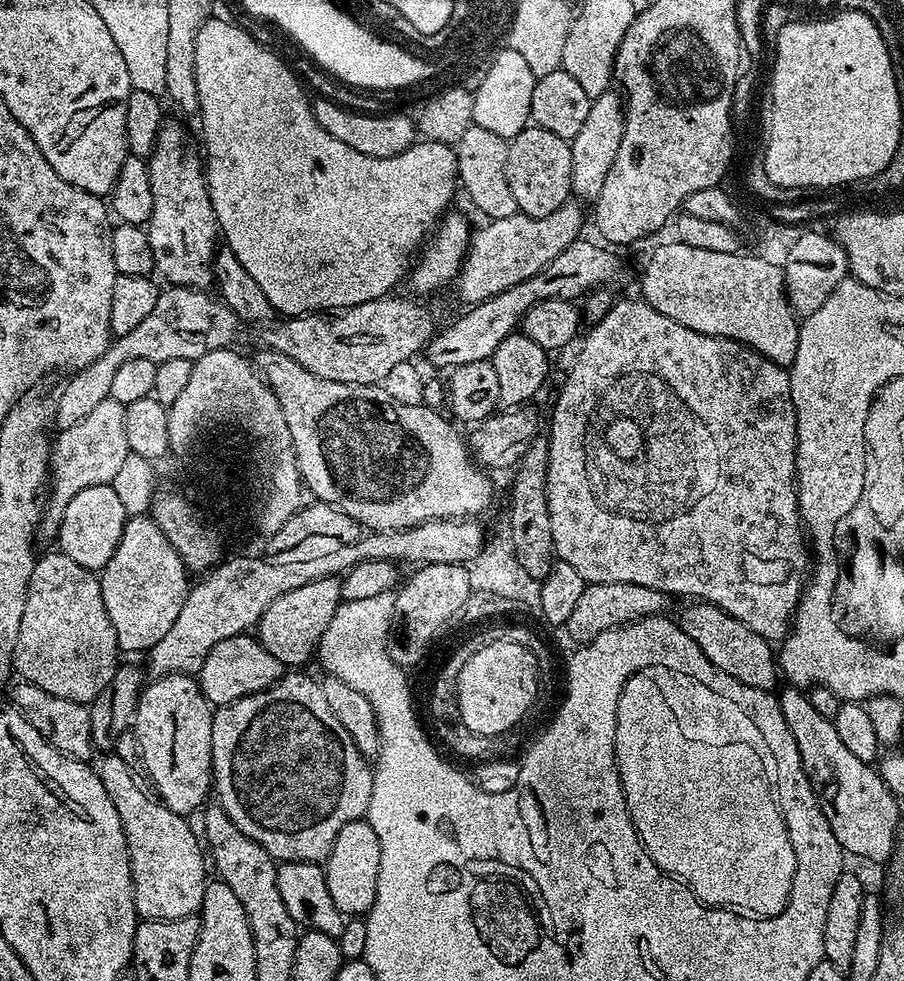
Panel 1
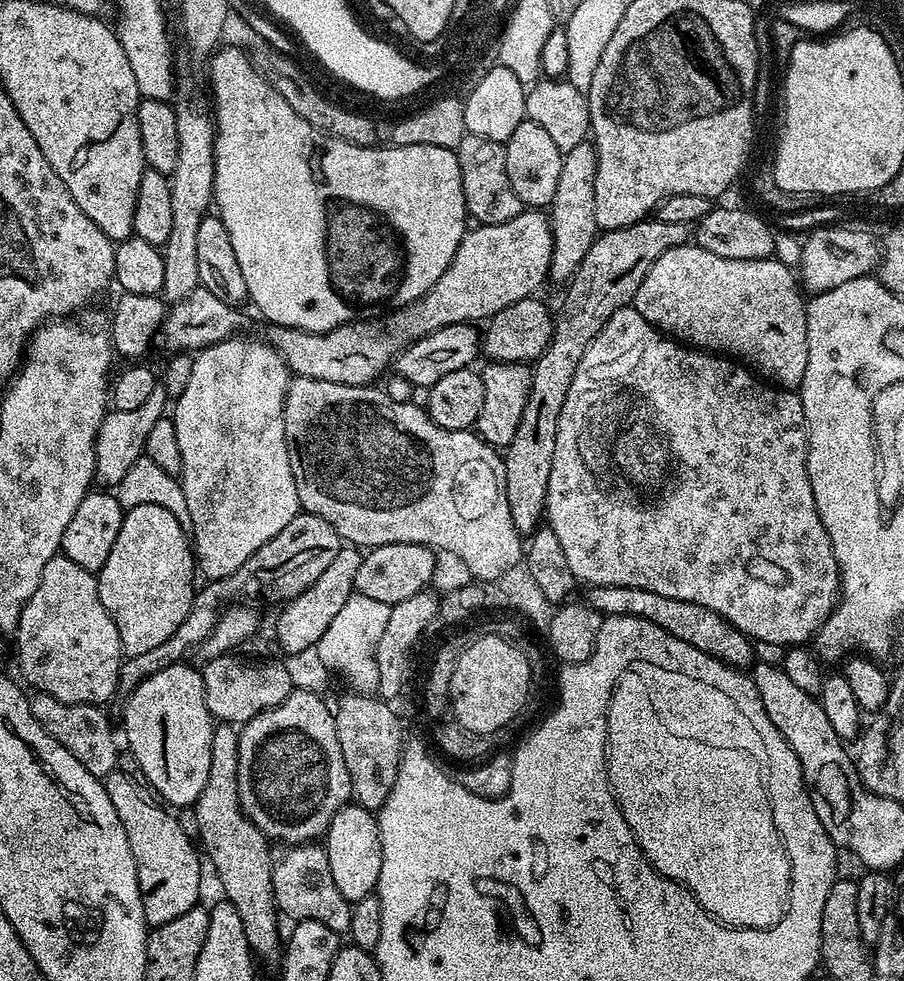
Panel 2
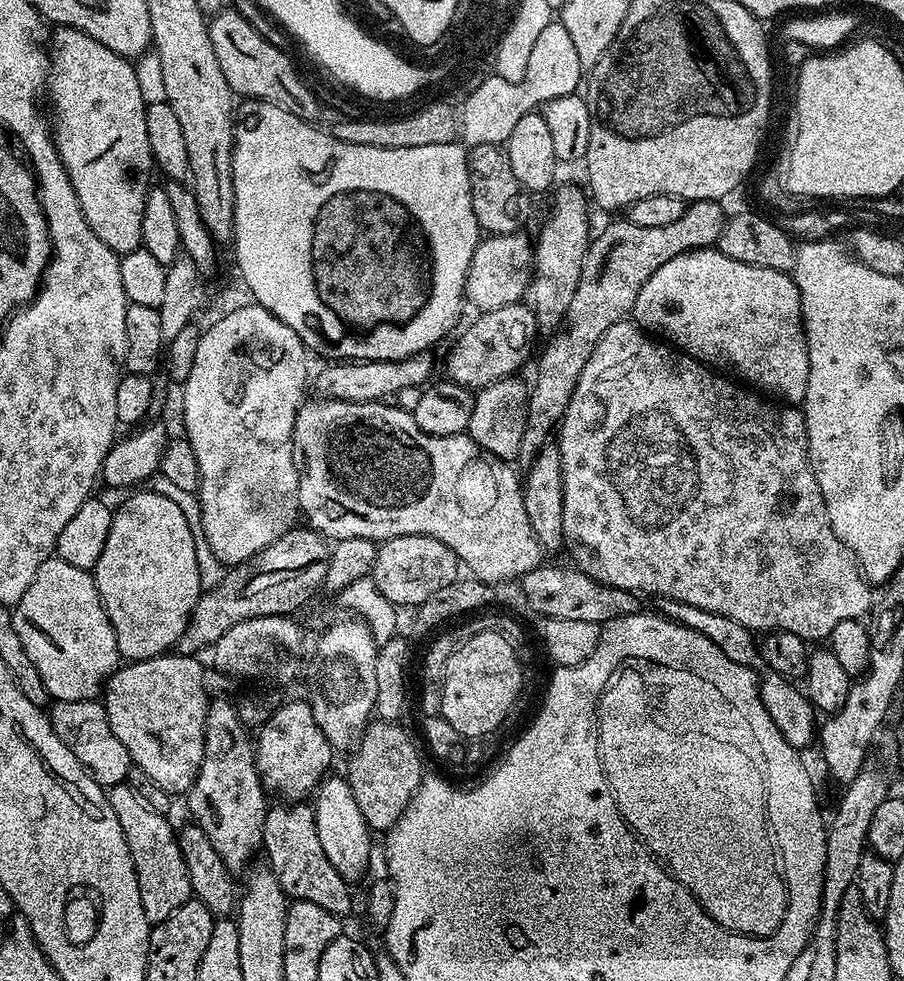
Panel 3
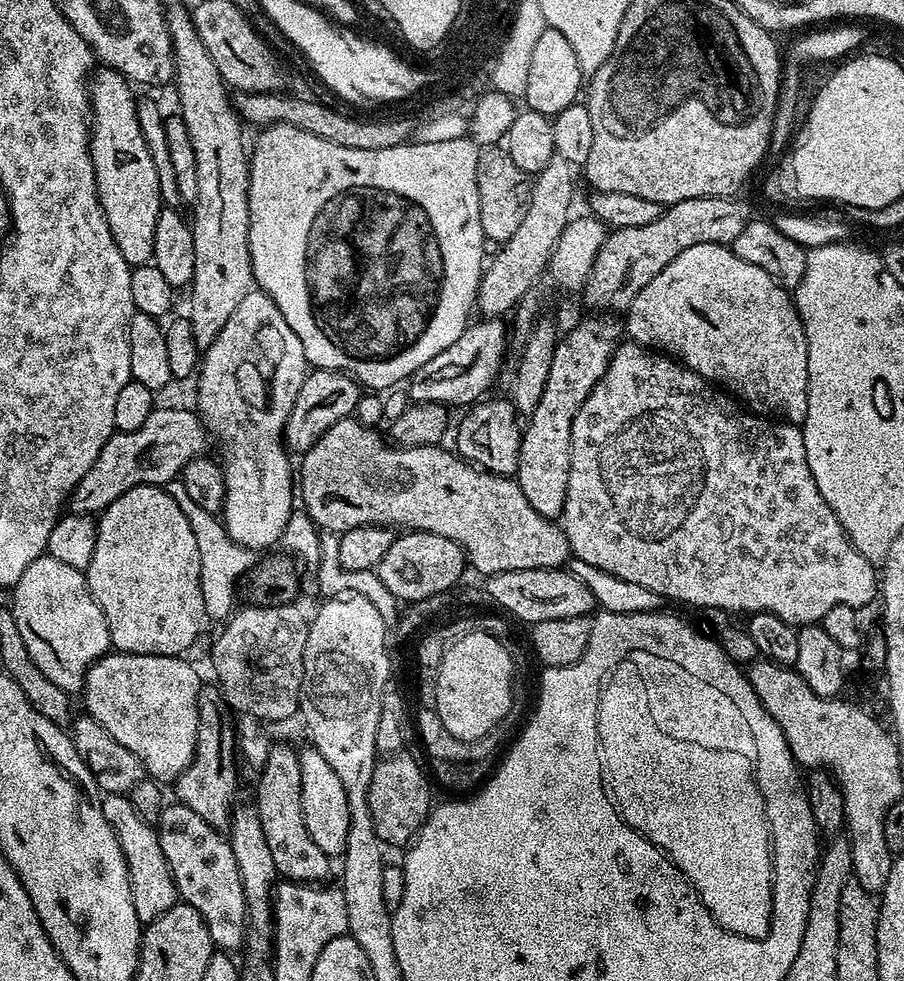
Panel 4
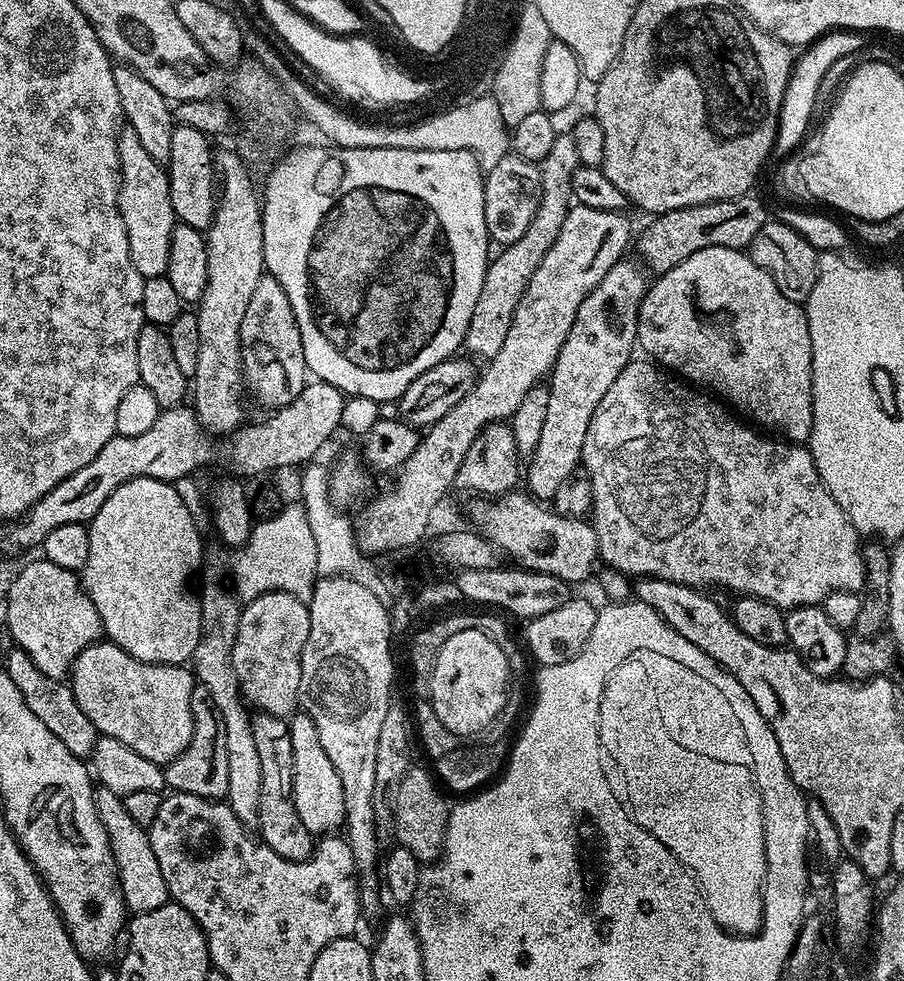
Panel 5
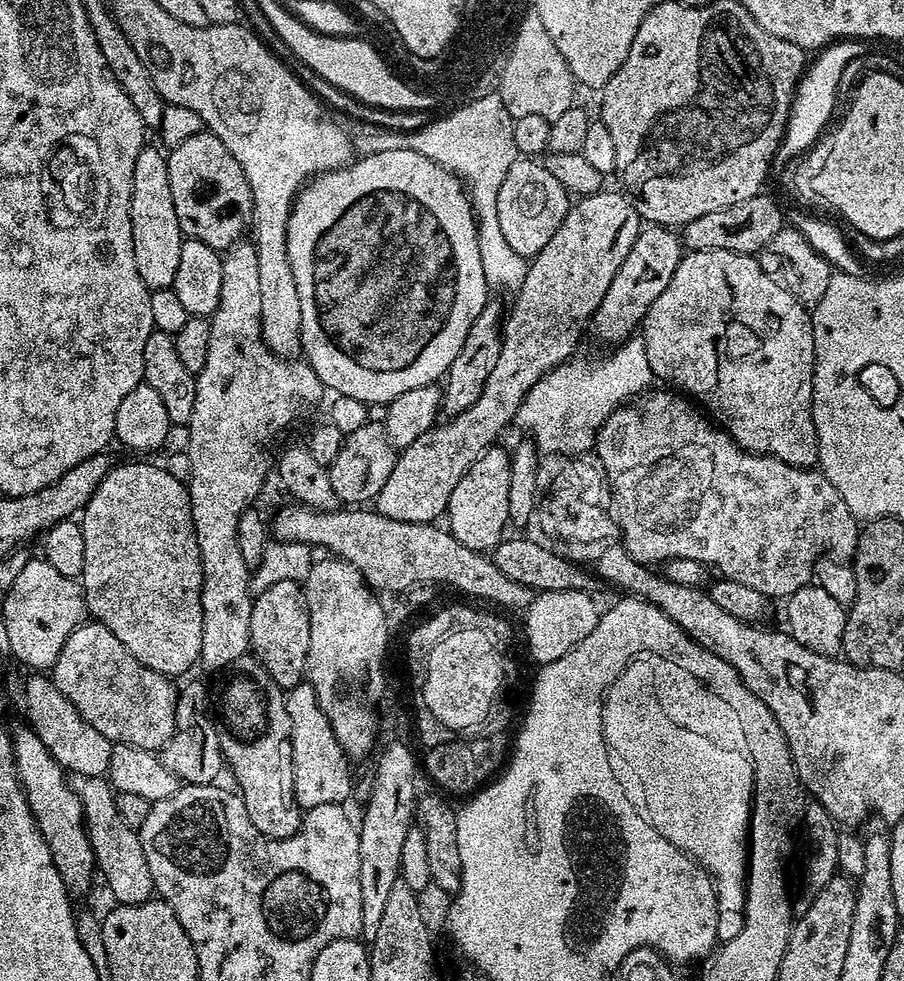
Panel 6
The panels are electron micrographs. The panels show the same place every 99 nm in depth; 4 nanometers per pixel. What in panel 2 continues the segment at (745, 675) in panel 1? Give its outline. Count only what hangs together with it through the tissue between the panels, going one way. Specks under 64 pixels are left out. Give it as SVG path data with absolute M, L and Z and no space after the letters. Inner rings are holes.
M592 586L587 589L586 603L606 616L637 616L654 622L654 626L662 626L674 638L682 638L682 642L690 642L690 646L718 658L723 664L741 670L753 663L753 641L744 632L740 632L726 618L714 614L714 610L706 610L706 606L698 606L698 602L682 602L678 598L666 598L666 594L654 594L654 590L638 590L630 586Z

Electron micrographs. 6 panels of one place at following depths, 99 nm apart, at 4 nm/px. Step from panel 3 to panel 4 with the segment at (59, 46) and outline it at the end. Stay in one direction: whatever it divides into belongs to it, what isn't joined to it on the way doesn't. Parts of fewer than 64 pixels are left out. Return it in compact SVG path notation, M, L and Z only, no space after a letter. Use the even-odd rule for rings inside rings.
M104 66L99 70L91 73L90 83L88 85L88 98L90 101L90 135L88 138L88 149L92 155L92 165L94 166L94 174L96 175L98 198L100 199L100 205L106 216L106 222L110 226L110 234L114 234L114 242L118 246L118 250L122 250L122 258L126 258L126 262L130 266L146 264L151 261L152 255L154 254L154 226L158 223L158 214L162 207L160 191L158 190L158 170L154 170L154 161L150 158L150 150L146 150L146 138L142 138L142 129L138 127L138 112L136 110L138 96L137 93L132 93L132 91L134 91L133 85L121 72L116 72L113 68Z

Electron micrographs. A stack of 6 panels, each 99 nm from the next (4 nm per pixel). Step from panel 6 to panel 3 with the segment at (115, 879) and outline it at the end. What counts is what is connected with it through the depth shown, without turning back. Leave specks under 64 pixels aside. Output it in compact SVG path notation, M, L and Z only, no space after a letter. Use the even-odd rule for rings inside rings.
M115 784L113 788L107 789L108 801L118 814L118 826L122 826L122 834L126 838L126 846L130 846L130 858L134 858L134 870L138 878L138 894L142 894L142 910L146 910L146 918L149 925L161 924L178 906L182 906L187 900L193 899L190 878L186 870L186 862L182 858L180 841L178 839L177 829L172 829L171 819L168 816L158 814L138 798L138 794L129 784Z

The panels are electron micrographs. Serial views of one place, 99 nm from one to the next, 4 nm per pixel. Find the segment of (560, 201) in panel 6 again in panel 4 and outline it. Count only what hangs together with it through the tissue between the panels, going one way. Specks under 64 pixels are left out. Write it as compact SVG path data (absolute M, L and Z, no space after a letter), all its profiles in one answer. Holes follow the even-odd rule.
M488 146L478 158L478 214L482 217L482 230L485 241L492 240L496 246L506 244L521 225L526 216L530 197L529 173L518 170L514 158L503 147Z

